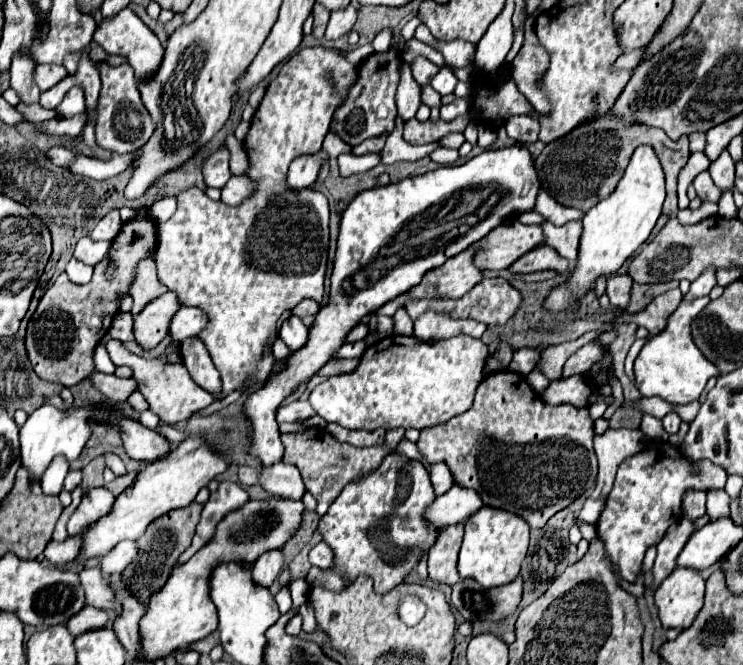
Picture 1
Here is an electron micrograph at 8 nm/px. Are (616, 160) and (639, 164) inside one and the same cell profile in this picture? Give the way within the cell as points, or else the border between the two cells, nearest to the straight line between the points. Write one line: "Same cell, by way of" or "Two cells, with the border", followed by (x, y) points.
Two cells, with the border (591, 209), (615, 191), (619, 180), (621, 180), (627, 169), (633, 152), (639, 146), (650, 145), (659, 157), (666, 178), (666, 198), (662, 214)

